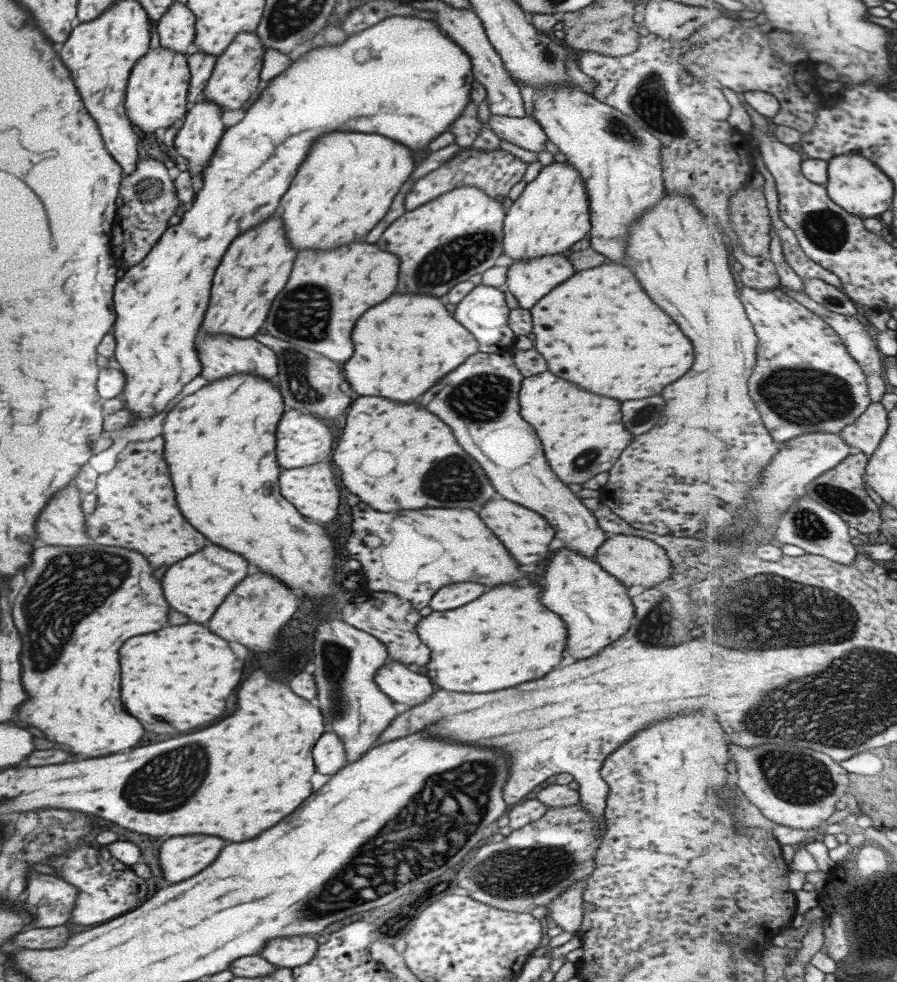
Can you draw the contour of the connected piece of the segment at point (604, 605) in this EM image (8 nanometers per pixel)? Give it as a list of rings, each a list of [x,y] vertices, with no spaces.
[[[562,546],[552,552],[549,558],[547,570],[543,574],[543,592],[541,592],[541,606],[549,608],[551,612],[559,614],[566,628],[565,655],[567,661],[579,661],[597,654],[601,648],[617,640],[631,625],[633,618],[633,606],[630,597],[627,595],[626,586],[621,584],[617,578],[613,578],[605,572],[595,560],[589,560],[577,552],[567,550]]]

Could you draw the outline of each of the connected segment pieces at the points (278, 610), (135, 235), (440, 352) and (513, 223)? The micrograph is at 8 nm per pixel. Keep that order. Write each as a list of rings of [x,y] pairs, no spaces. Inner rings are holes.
[[[251,574],[243,578],[229,596],[225,596],[223,604],[209,618],[207,628],[215,636],[227,642],[237,642],[251,652],[267,652],[277,644],[275,636],[289,622],[295,610],[297,610],[297,600],[289,588],[285,588],[281,582],[273,580],[271,576]]]
[[[140,159],[129,172],[129,176],[122,176],[119,189],[122,199],[121,208],[116,208],[117,214],[111,230],[111,244],[117,268],[126,264],[126,268],[137,264],[161,237],[167,228],[167,219],[179,205],[174,190],[174,184],[167,175],[163,163],[154,159]]]
[[[391,294],[385,302],[369,308],[353,326],[351,332],[353,356],[343,364],[345,382],[357,396],[381,396],[391,402],[411,404],[425,390],[429,390],[441,376],[457,368],[468,356],[478,351],[473,335],[462,328],[433,296],[417,294]]]
[[[552,162],[547,166],[541,166],[539,170],[539,174],[531,180],[531,182],[527,182],[524,190],[521,192],[519,198],[509,206],[507,209],[507,213],[504,214],[504,220],[502,223],[502,232],[503,238],[501,239],[501,255],[505,255],[511,259],[512,262],[523,262],[527,260],[537,259],[545,256],[554,256],[561,255],[566,250],[570,250],[570,246],[577,242],[577,240],[581,240],[587,231],[590,229],[590,221],[589,221],[589,208],[588,208],[588,198],[585,194],[585,188],[583,187],[583,182],[581,182],[581,176],[577,174],[577,170],[569,164],[569,162]]]

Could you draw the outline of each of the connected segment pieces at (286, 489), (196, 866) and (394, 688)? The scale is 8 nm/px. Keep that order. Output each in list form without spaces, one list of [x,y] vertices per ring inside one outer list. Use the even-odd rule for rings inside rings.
[[[317,462],[307,468],[291,468],[291,470],[281,470],[279,474],[279,490],[285,500],[289,500],[301,516],[319,520],[319,522],[329,522],[337,514],[337,486],[333,478],[333,468],[327,462]]]
[[[173,836],[159,848],[159,866],[165,882],[175,884],[209,866],[219,854],[223,840],[215,836]]]
[[[388,659],[375,673],[374,684],[393,703],[409,707],[423,704],[433,694],[433,684],[425,675],[411,672],[406,666]]]

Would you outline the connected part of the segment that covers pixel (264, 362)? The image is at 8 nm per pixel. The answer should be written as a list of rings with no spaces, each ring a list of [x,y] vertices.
[[[217,334],[217,336],[201,336],[197,340],[197,358],[201,362],[201,376],[205,380],[219,380],[227,378],[233,374],[251,374],[259,376],[265,380],[272,380],[277,374],[277,357],[275,353],[267,346],[259,344],[257,340],[249,338],[233,338]]]

